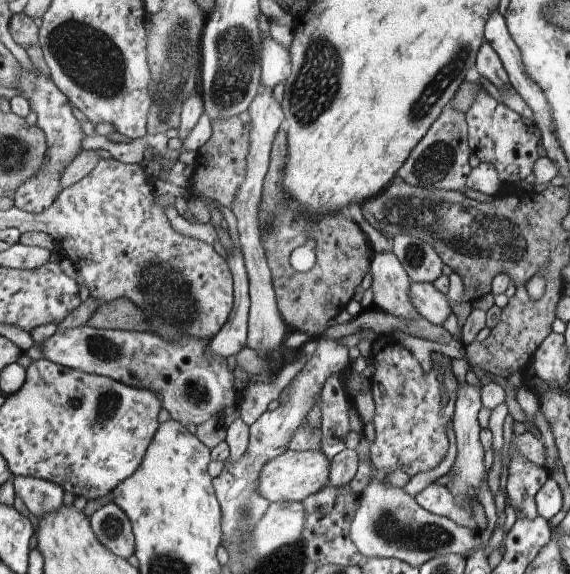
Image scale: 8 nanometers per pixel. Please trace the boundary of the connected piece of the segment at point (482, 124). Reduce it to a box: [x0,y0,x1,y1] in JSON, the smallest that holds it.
[467,90,541,188]

